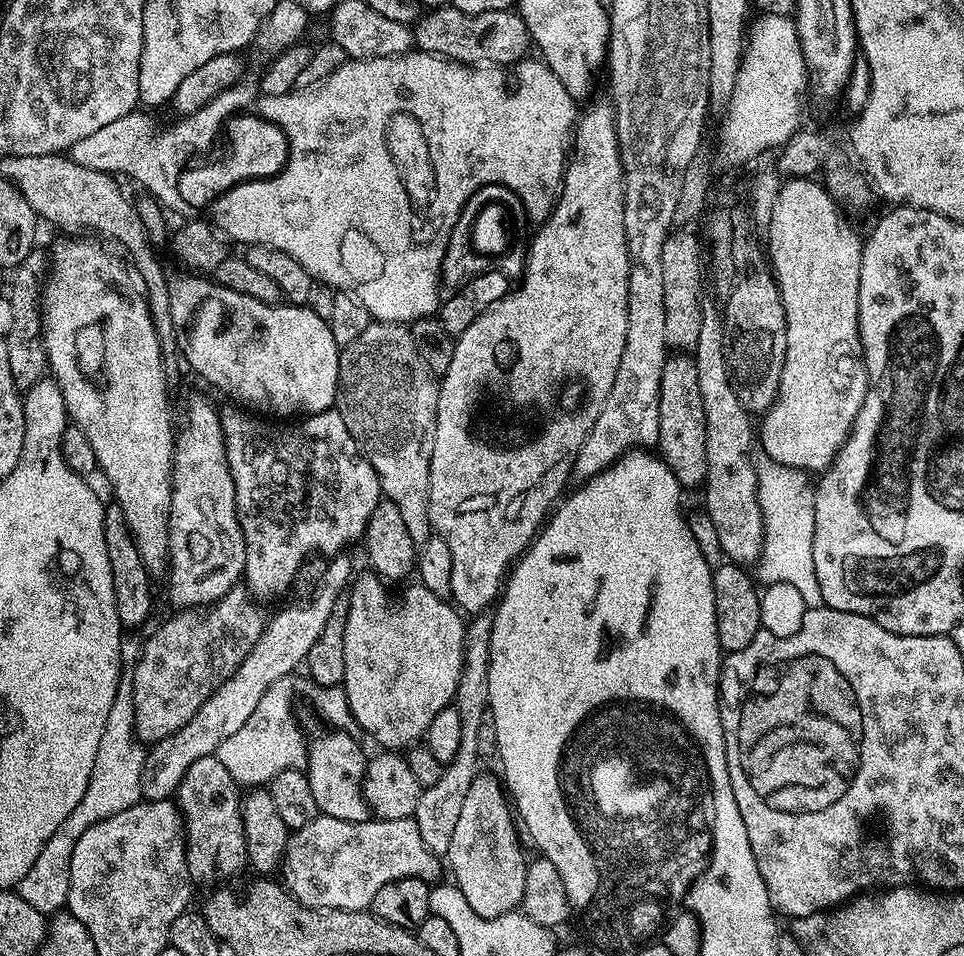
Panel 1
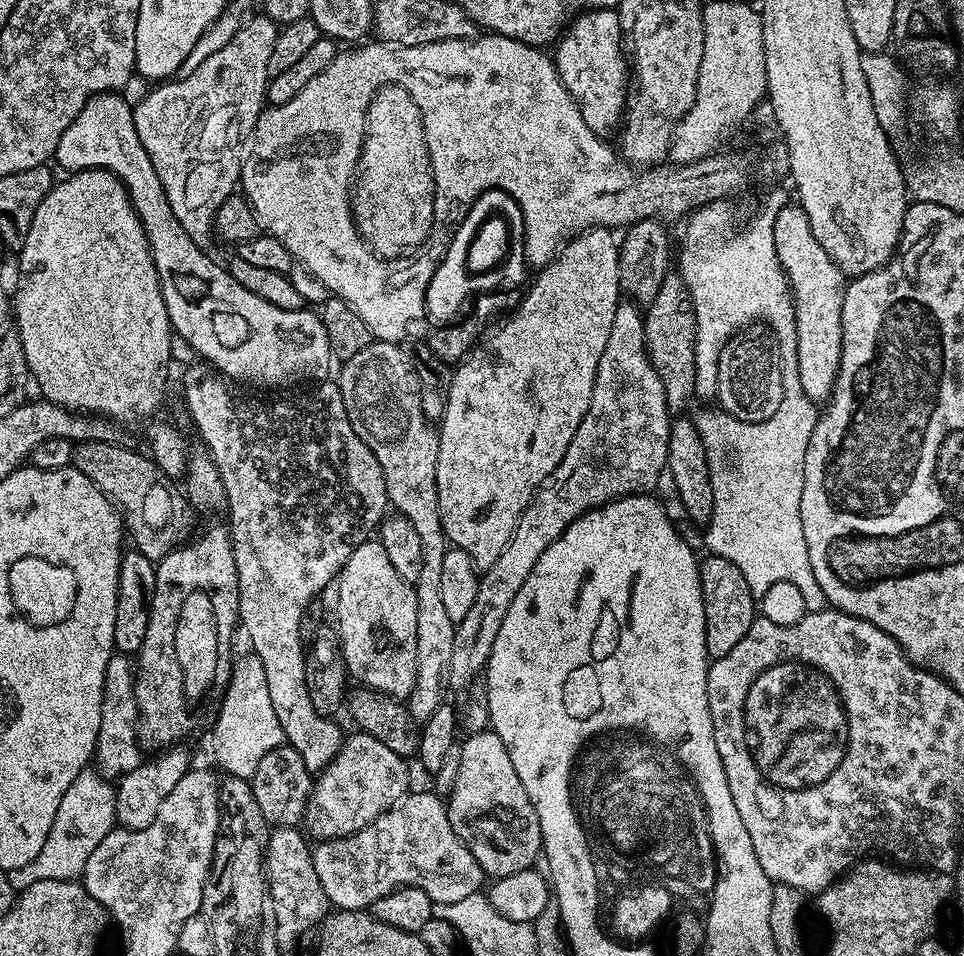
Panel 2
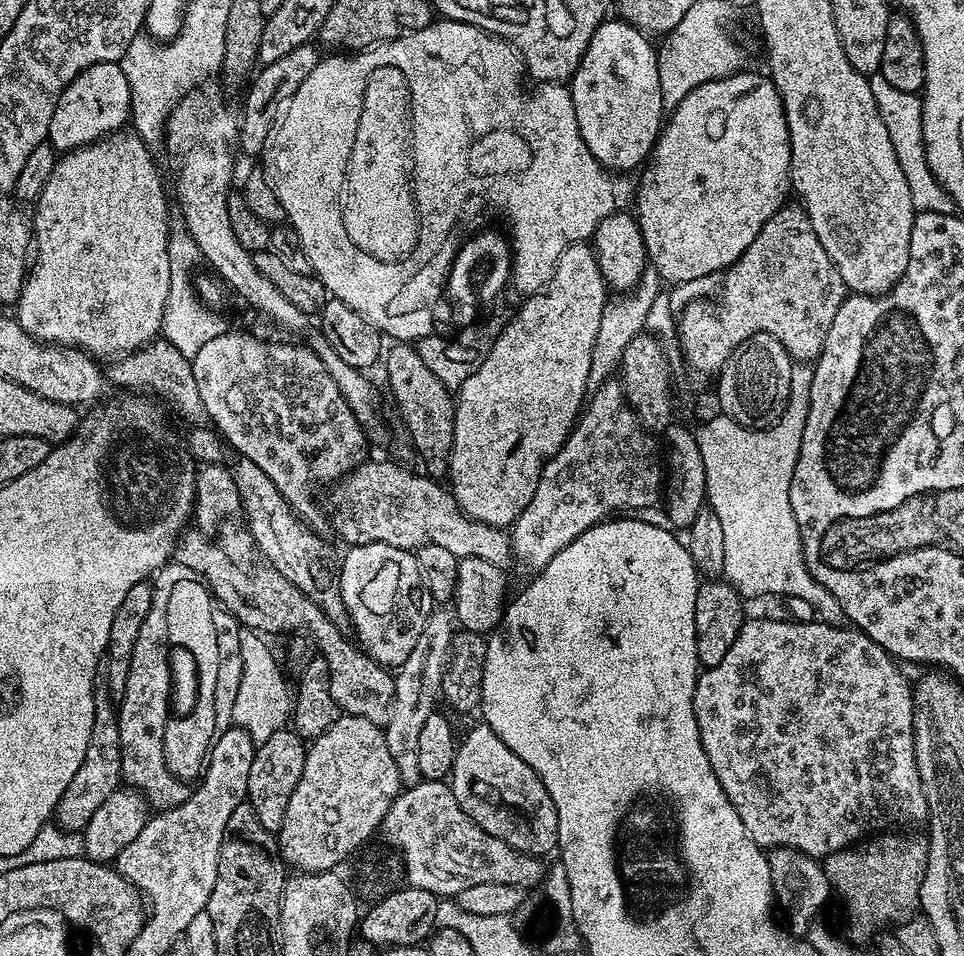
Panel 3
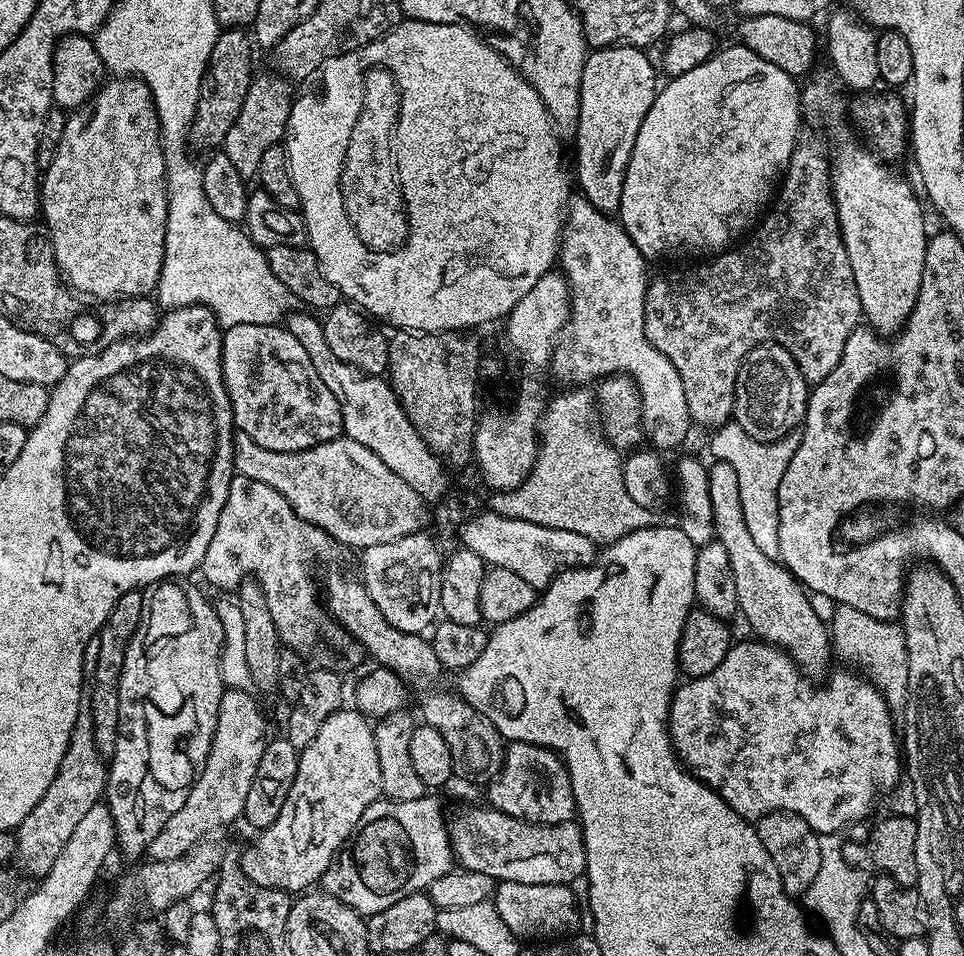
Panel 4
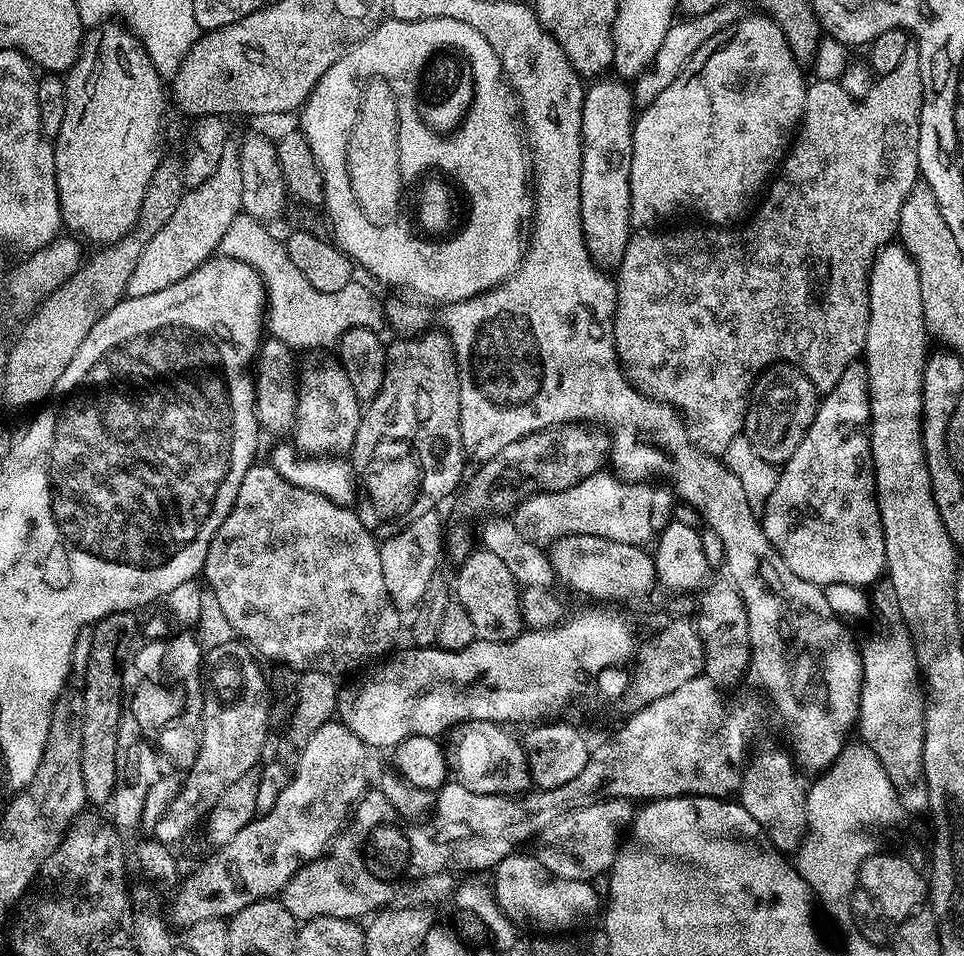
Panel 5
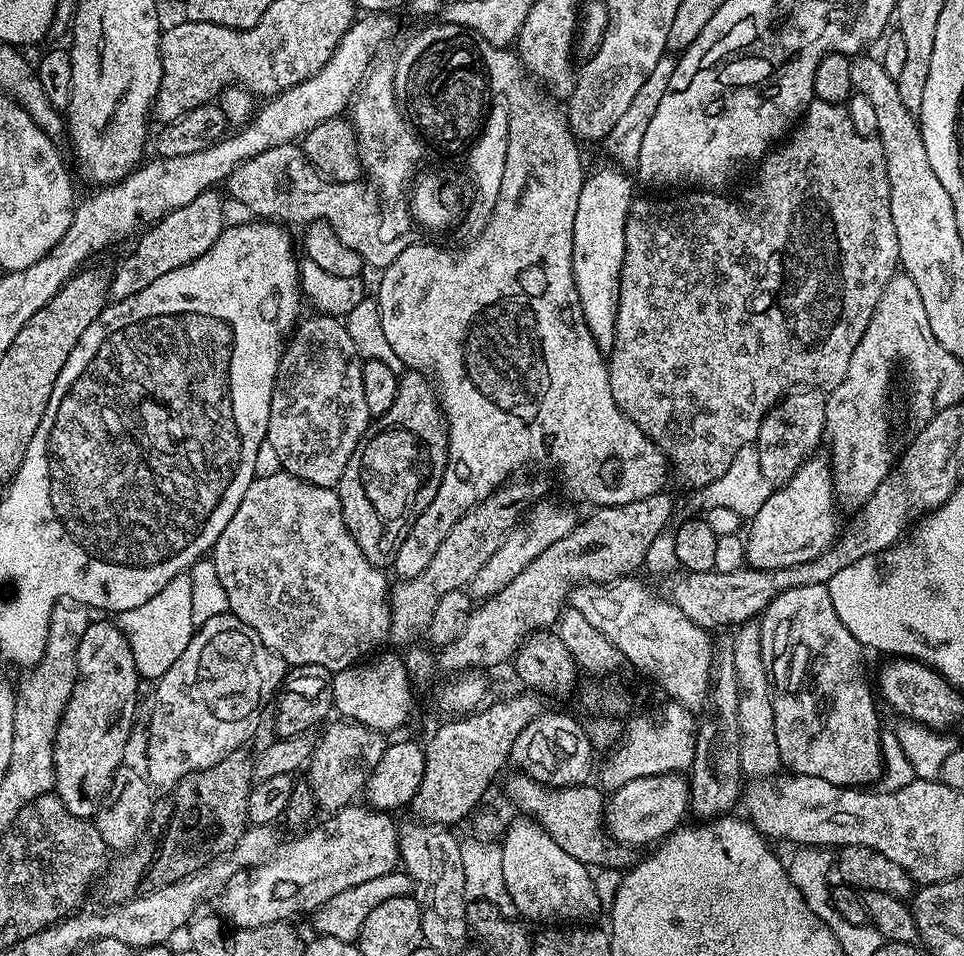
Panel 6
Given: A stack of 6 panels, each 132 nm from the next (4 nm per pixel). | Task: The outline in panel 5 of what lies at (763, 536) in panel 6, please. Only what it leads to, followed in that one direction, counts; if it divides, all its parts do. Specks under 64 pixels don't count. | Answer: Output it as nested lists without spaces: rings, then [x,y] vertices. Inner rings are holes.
[[[857,362],[846,366],[846,374],[834,390],[823,393],[816,406],[814,422],[810,422],[810,430],[806,430],[806,438],[782,465],[774,494],[770,494],[764,507],[762,523],[766,538],[774,550],[778,550],[782,562],[786,562],[798,578],[812,584],[845,584],[867,589],[868,584],[885,575],[884,531],[876,505],[876,472],[872,469],[869,427],[868,370],[863,363]]]

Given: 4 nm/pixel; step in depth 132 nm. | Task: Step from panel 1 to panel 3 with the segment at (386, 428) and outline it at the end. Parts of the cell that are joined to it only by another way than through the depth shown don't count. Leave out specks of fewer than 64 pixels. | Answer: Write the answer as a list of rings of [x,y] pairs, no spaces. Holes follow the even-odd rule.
[[[433,607],[426,623],[422,625],[422,634],[418,634],[418,642],[414,642],[414,650],[410,650],[410,658],[406,658],[406,662],[395,669],[393,702],[389,708],[389,720],[385,722],[383,729],[390,758],[394,758],[394,766],[398,766],[401,785],[419,784],[422,779],[418,770],[418,737],[426,718],[430,718],[437,707],[442,674],[448,665],[452,633],[457,628],[451,607]]]

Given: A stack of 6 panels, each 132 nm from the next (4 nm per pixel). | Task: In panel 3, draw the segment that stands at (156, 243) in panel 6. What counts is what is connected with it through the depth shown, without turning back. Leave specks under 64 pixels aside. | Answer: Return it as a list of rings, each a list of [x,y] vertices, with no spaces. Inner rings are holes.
[[[315,43],[298,46],[298,50],[290,50],[290,54],[278,58],[278,62],[263,65],[251,77],[250,83],[247,85],[249,88],[248,97],[244,100],[244,112],[242,108],[240,116],[239,151],[241,148],[244,152],[263,153],[266,138],[272,127],[276,125],[276,121],[280,119],[284,105],[290,98],[294,98],[298,86],[302,86],[302,82],[306,82],[310,70],[314,70],[314,66],[318,66],[318,62],[322,58],[322,52],[319,52],[316,47]]]

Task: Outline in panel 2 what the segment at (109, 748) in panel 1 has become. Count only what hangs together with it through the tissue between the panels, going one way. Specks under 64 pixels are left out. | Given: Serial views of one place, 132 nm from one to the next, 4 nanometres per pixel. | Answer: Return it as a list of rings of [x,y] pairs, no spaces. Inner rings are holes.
[[[91,767],[83,768],[70,782],[70,790],[62,794],[62,802],[58,805],[58,814],[54,814],[54,826],[50,826],[50,834],[46,834],[46,842],[42,842],[42,850],[38,850],[38,858],[21,868],[13,868],[8,872],[12,887],[23,890],[34,882],[47,880],[76,880],[83,877],[86,861],[94,854],[98,842],[106,838],[116,822],[116,789],[109,777],[100,775]]]

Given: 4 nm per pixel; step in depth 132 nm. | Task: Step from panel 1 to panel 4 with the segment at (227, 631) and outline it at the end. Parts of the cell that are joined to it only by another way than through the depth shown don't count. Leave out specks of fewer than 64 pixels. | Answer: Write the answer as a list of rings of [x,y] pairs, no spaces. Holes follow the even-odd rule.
[[[81,710],[76,719],[66,754],[60,763],[60,773],[50,782],[50,790],[42,794],[38,806],[26,814],[14,832],[14,860],[28,876],[42,878],[54,866],[54,858],[62,854],[70,833],[89,811],[90,806],[101,803],[106,792],[106,760],[96,749],[92,733],[91,711]]]

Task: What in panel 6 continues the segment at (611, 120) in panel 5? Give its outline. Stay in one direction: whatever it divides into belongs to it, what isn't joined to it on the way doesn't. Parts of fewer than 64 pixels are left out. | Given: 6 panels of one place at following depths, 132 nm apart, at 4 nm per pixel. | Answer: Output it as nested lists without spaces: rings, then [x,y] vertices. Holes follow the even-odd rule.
[[[619,167],[600,168],[587,173],[574,210],[574,238],[572,239],[572,273],[580,295],[582,314],[590,334],[601,352],[611,353],[616,337],[616,315],[620,297],[620,275],[624,261],[624,231],[628,207],[634,193],[628,181],[629,173]]]

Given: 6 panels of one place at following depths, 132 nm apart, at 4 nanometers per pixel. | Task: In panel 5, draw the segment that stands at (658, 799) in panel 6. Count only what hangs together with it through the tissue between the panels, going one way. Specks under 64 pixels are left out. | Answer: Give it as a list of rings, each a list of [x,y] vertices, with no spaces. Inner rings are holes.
[[[603,800],[594,806],[582,806],[582,810],[574,810],[558,818],[558,822],[540,833],[534,855],[555,879],[591,882],[596,875],[602,875],[611,869],[622,833],[633,820],[634,804],[630,800]]]

